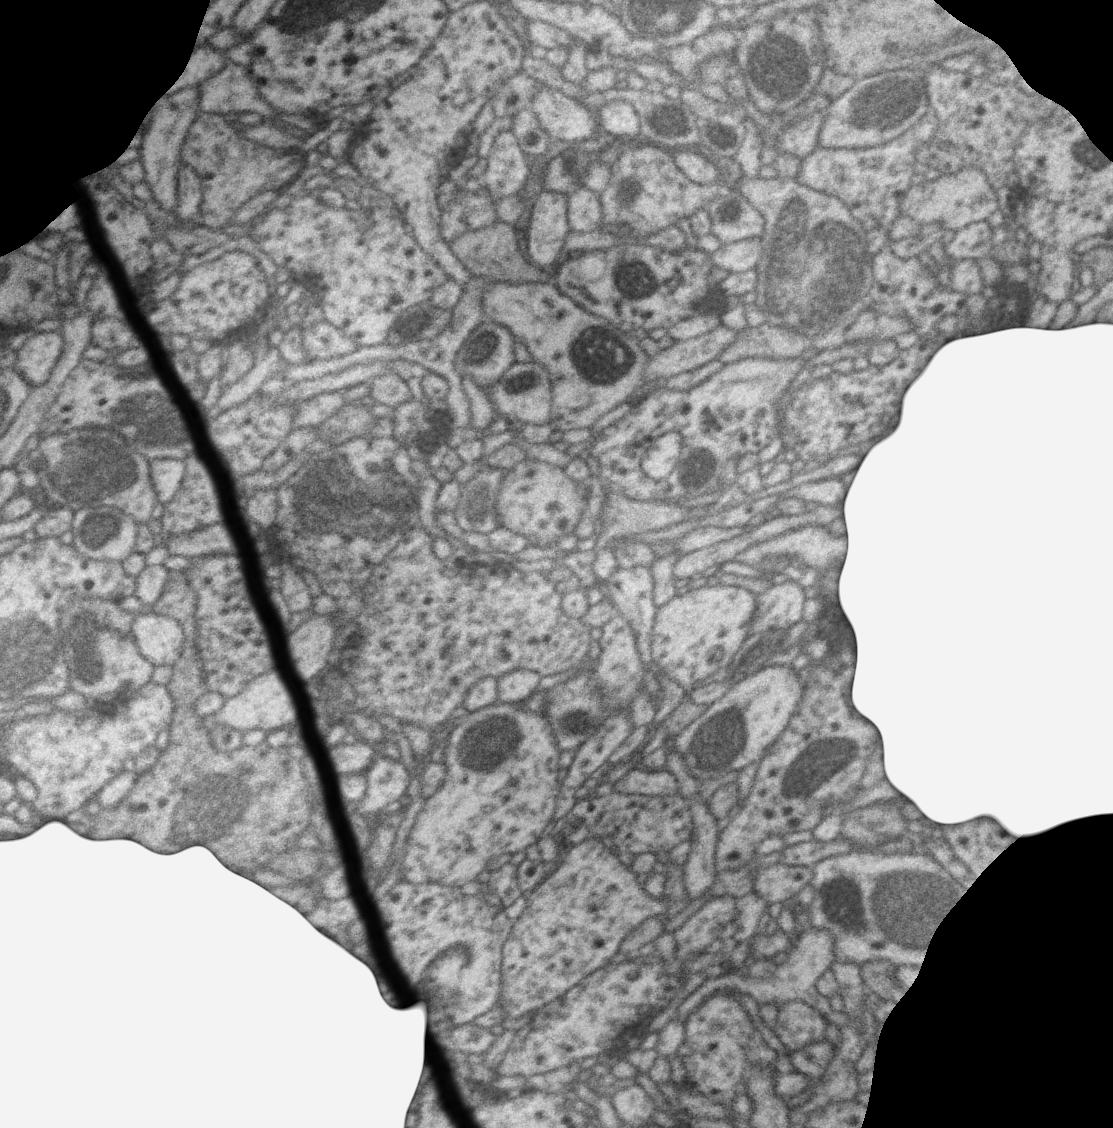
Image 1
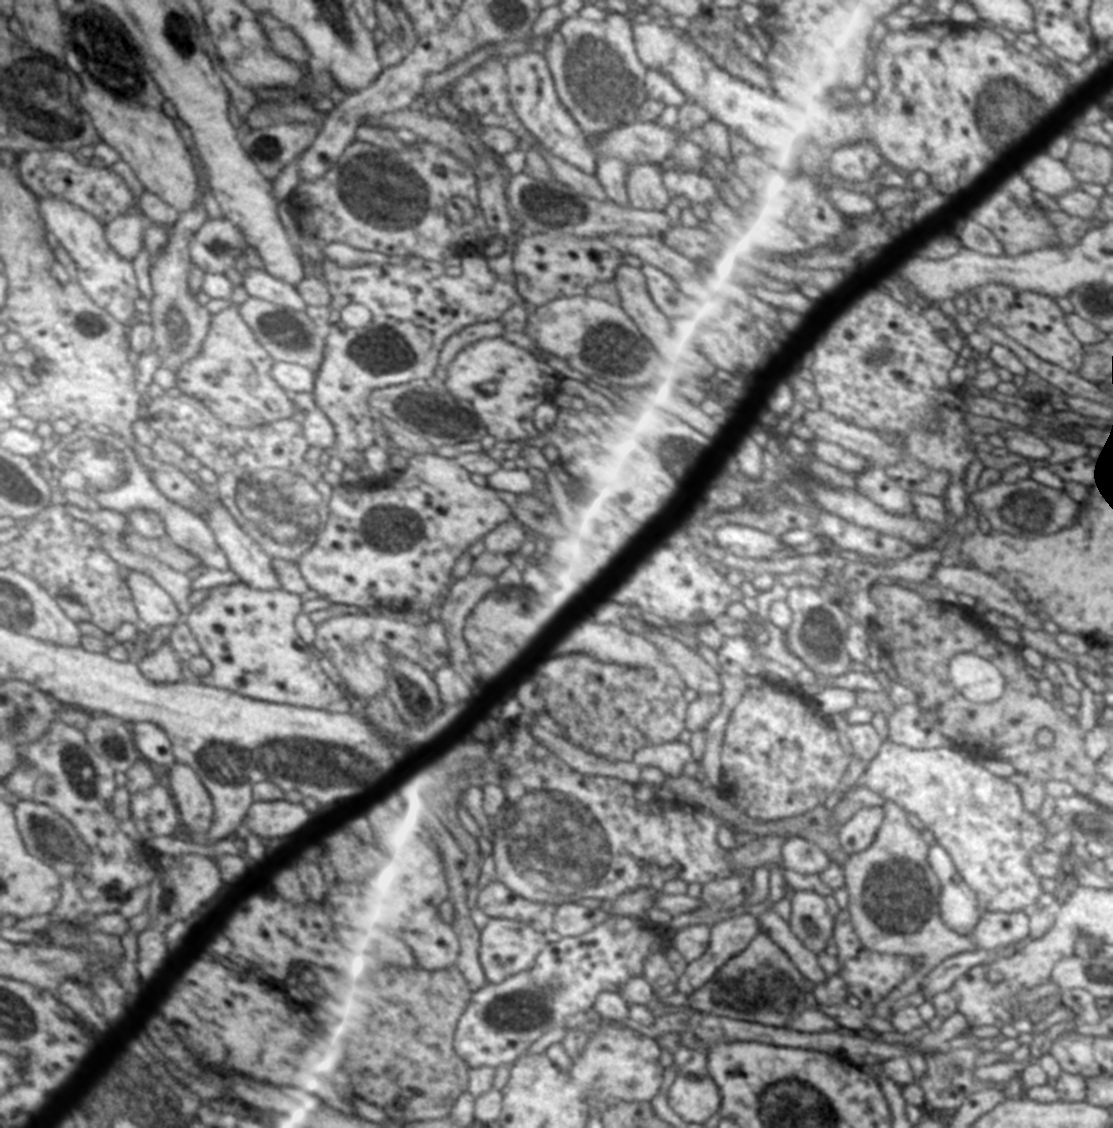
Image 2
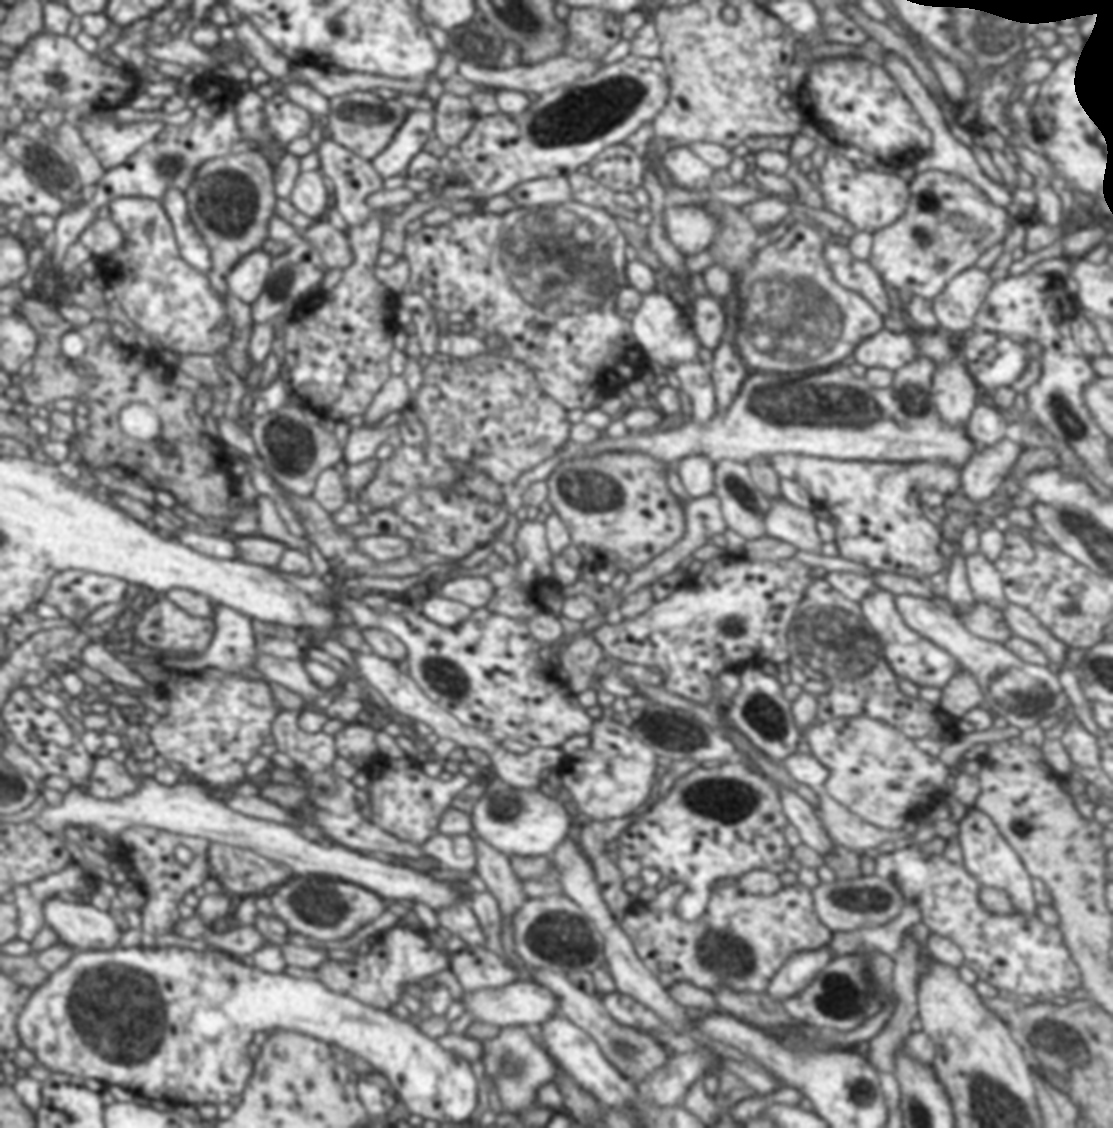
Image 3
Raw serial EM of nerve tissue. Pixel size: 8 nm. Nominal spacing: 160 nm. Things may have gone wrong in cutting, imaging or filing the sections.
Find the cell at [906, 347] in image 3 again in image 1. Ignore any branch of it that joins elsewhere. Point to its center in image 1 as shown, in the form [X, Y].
[548, 229]

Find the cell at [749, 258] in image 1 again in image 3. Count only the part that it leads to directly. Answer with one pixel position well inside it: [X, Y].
[986, 581]

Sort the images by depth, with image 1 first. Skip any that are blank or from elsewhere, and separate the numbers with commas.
1, 2, 3

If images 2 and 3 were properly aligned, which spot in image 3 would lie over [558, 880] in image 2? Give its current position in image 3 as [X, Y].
[555, 226]

